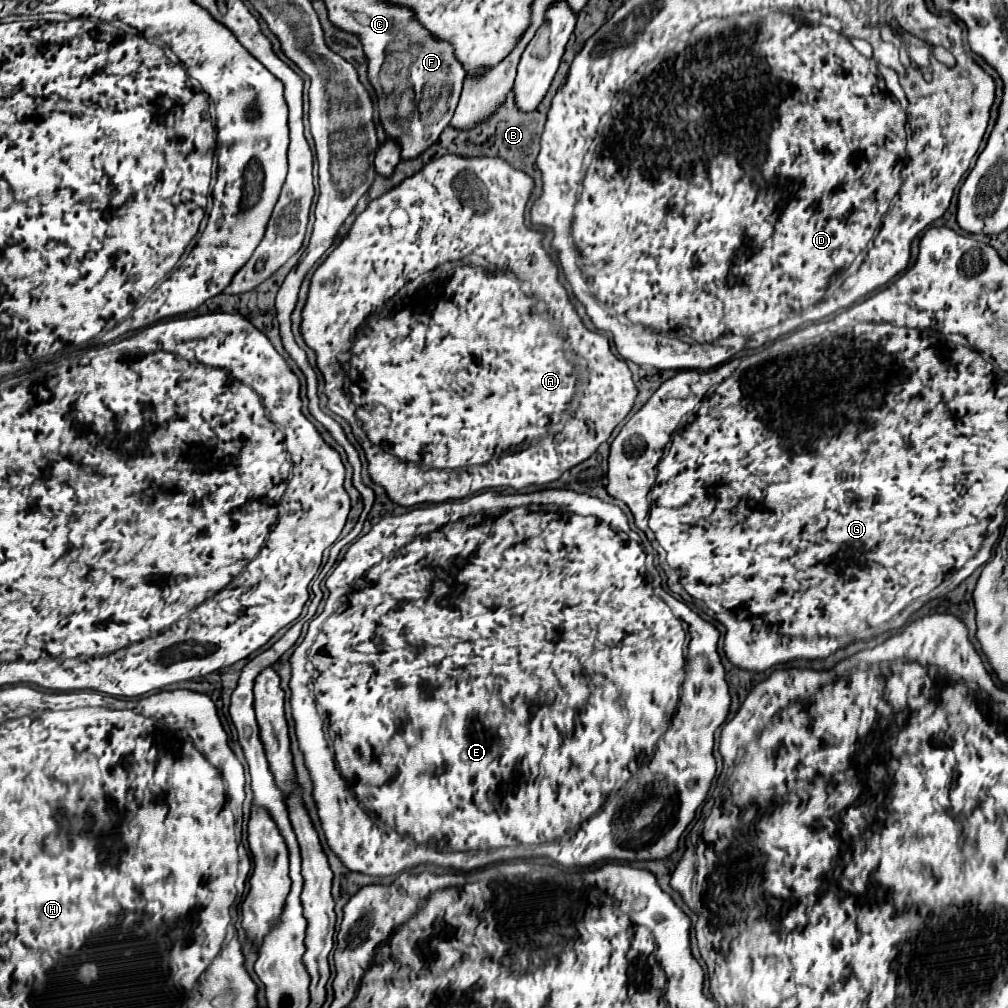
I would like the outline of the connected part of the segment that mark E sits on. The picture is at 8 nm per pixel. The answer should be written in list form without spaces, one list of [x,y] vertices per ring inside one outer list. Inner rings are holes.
[[[490,490],[490,492],[482,492],[482,494],[476,494],[476,496],[464,498],[464,500],[442,502],[442,504],[434,504],[434,506],[422,506],[422,508],[410,510],[410,512],[400,514],[400,516],[382,518],[366,536],[356,538],[350,544],[348,552],[344,554],[344,560],[334,568],[332,578],[327,578],[326,580],[330,596],[326,600],[324,612],[312,620],[305,638],[300,643],[300,646],[294,650],[294,654],[290,658],[290,662],[292,662],[292,680],[290,680],[292,700],[290,700],[290,704],[292,704],[292,716],[296,720],[296,736],[298,736],[300,750],[304,752],[304,760],[306,760],[306,766],[308,766],[312,782],[314,782],[314,800],[316,800],[316,806],[318,806],[318,816],[322,820],[324,836],[328,840],[330,850],[342,860],[344,866],[348,866],[354,872],[368,874],[368,876],[398,876],[400,872],[410,870],[414,866],[418,866],[418,864],[454,866],[458,870],[466,870],[468,872],[472,868],[478,868],[478,866],[464,866],[464,860],[466,860],[466,856],[470,852],[490,852],[490,850],[500,850],[500,848],[520,848],[520,850],[516,850],[516,858],[538,858],[538,856],[544,856],[544,858],[550,858],[550,860],[558,862],[564,868],[574,868],[574,866],[582,866],[584,868],[584,866],[594,866],[594,864],[606,862],[606,860],[628,860],[628,862],[632,862],[632,860],[660,860],[660,858],[670,856],[678,848],[678,840],[680,840],[682,832],[692,822],[692,818],[696,814],[696,808],[704,802],[704,798],[706,798],[706,794],[710,790],[710,784],[714,780],[714,774],[716,774],[716,762],[714,762],[714,756],[712,756],[714,732],[718,730],[718,726],[724,724],[724,720],[726,720],[726,716],[730,712],[730,692],[728,692],[728,684],[726,684],[724,666],[722,666],[720,656],[718,656],[720,632],[710,622],[702,620],[696,612],[692,612],[682,600],[674,598],[672,594],[668,594],[662,588],[658,570],[648,564],[642,546],[638,542],[634,542],[628,534],[630,534],[630,526],[625,513],[616,504],[602,502],[600,498],[592,498],[588,494],[578,494],[574,490],[542,490],[542,492],[532,492],[532,494],[504,494],[504,492]],[[374,558],[382,558],[382,560],[376,566],[364,570],[364,564],[374,564]],[[308,650],[310,650],[310,662],[314,666],[314,674],[310,674],[310,668],[308,668]],[[316,706],[328,718],[328,728],[332,732],[334,754],[332,754],[328,736],[324,732],[322,718],[316,712]]]

